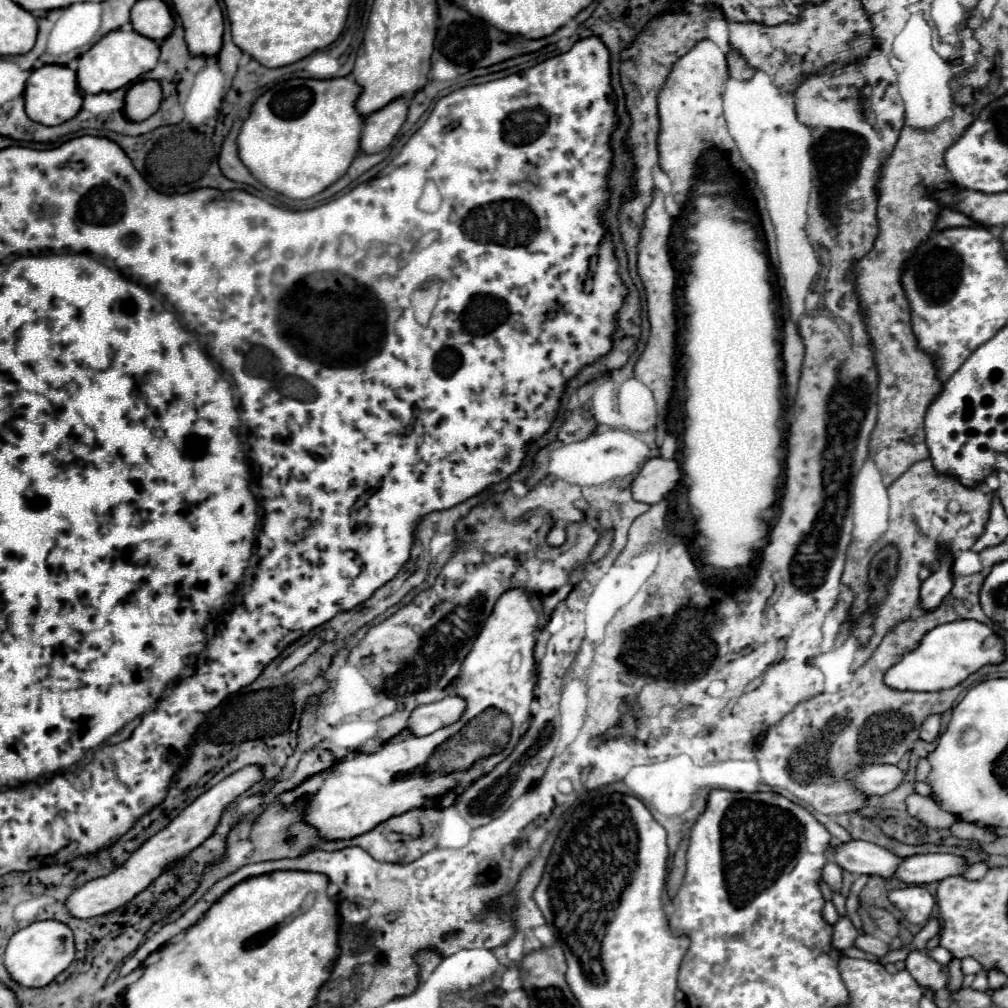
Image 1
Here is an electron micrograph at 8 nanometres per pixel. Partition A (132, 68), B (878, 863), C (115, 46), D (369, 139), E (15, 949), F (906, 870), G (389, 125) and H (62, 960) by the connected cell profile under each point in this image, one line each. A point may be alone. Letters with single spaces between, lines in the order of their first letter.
A C
B
D G
E H
F

